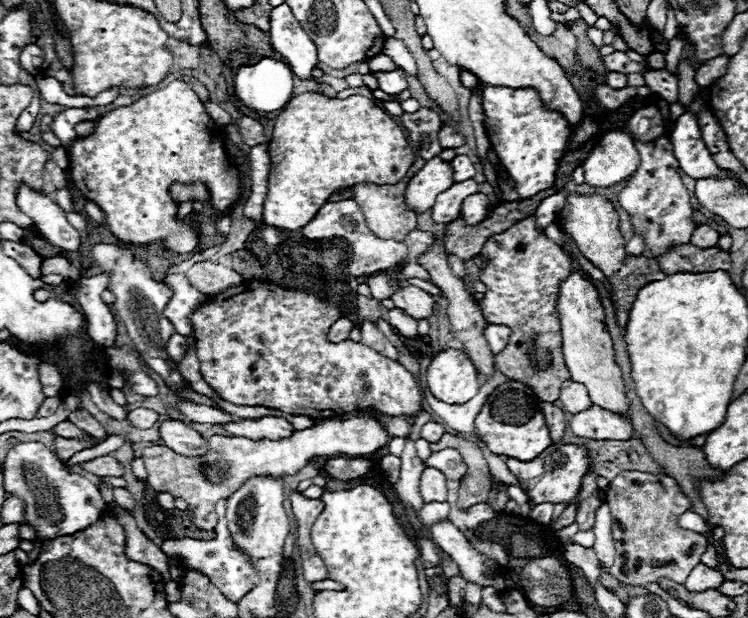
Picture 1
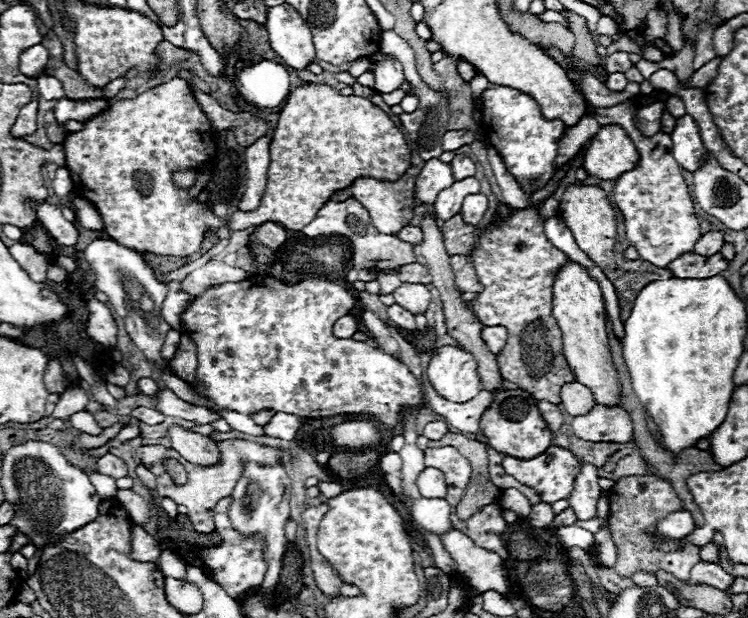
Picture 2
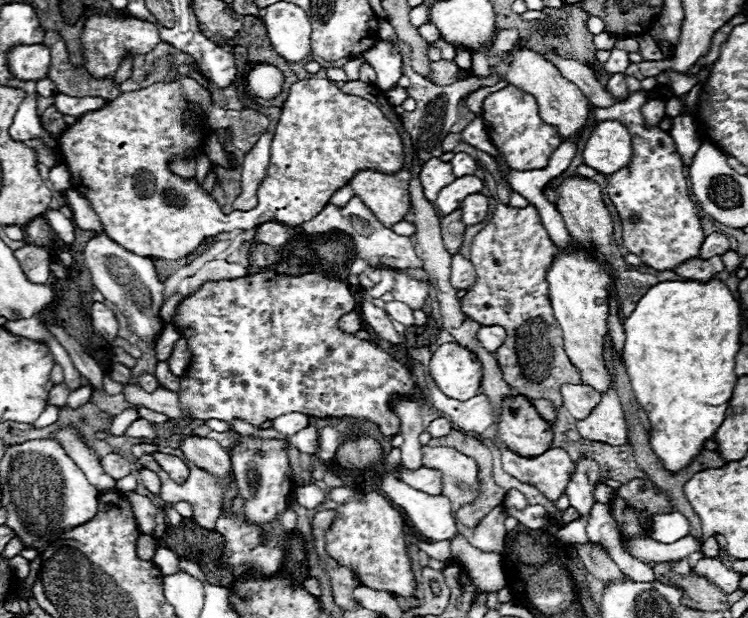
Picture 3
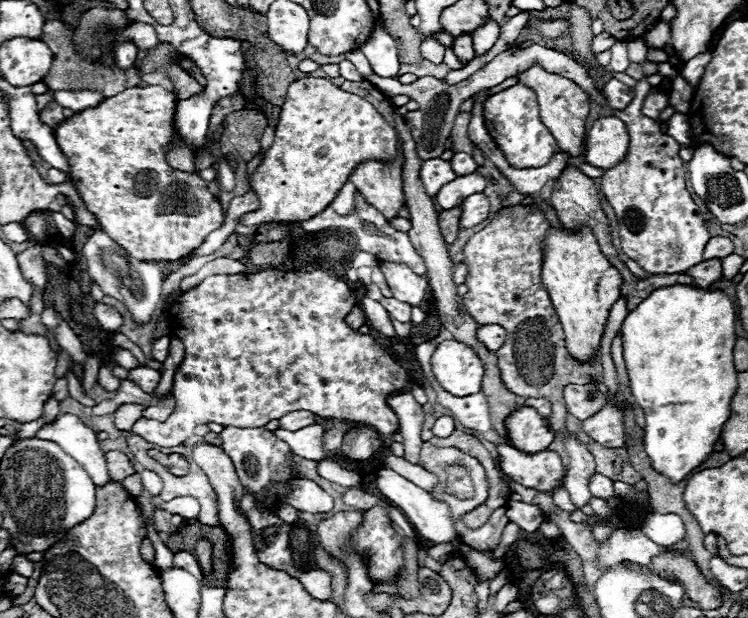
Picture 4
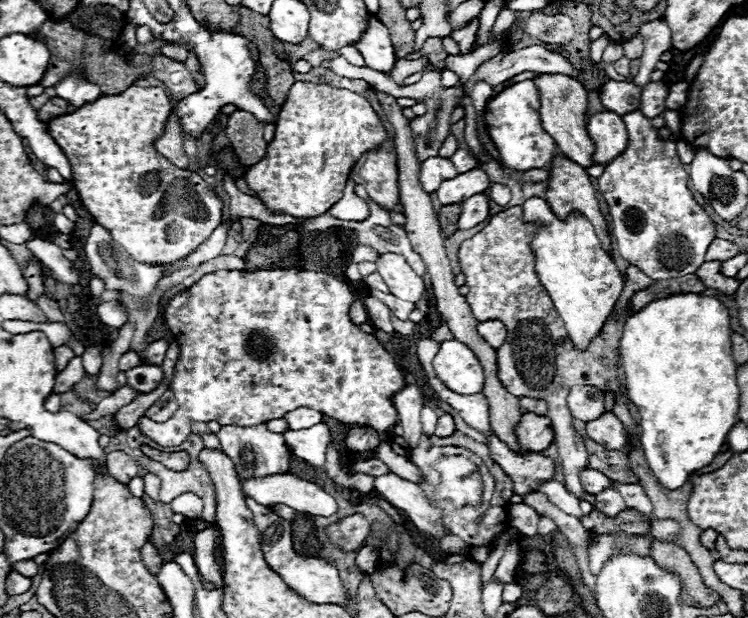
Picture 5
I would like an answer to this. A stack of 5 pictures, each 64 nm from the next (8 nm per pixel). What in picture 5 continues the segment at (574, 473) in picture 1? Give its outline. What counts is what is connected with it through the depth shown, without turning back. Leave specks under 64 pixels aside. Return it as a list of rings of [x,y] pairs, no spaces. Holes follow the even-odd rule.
[[[496,434],[486,436],[486,446],[488,446],[488,450],[490,450],[490,458],[492,458],[496,464],[500,464],[500,466],[504,468],[504,472],[512,478],[512,482],[514,482],[514,492],[520,494],[520,496],[526,494],[530,488],[536,488],[540,482],[552,480],[552,476],[554,476],[554,462],[552,462],[550,458],[544,458],[542,454],[532,452],[532,454],[528,454],[526,458],[524,458],[524,456],[518,456],[518,454],[514,454],[504,442],[500,442],[500,438],[496,438]]]

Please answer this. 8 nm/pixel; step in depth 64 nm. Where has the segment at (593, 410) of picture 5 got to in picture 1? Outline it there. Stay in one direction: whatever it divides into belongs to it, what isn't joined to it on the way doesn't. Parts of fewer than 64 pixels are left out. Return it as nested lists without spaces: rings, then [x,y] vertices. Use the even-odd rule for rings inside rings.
[[[572,380],[562,384],[560,402],[562,402],[562,408],[570,414],[578,414],[578,412],[588,410],[592,406],[592,400],[590,400],[590,394],[588,394],[586,386],[578,384],[578,382],[572,382]]]

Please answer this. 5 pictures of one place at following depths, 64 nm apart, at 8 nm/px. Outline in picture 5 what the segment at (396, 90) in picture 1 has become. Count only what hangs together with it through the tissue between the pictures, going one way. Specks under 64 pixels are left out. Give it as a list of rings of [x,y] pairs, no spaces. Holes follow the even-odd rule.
[[[374,16],[368,18],[368,30],[364,30],[360,42],[354,42],[354,46],[364,56],[366,66],[378,72],[390,72],[396,64],[396,54],[394,54],[390,34],[386,26]]]

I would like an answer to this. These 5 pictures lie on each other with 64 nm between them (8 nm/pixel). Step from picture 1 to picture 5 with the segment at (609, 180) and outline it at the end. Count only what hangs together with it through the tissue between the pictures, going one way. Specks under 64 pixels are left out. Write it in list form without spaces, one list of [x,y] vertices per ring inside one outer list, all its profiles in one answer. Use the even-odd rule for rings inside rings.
[[[604,110],[588,116],[588,134],[594,140],[594,162],[596,164],[608,164],[612,158],[624,152],[628,144],[628,132],[624,126],[622,116],[616,112]]]

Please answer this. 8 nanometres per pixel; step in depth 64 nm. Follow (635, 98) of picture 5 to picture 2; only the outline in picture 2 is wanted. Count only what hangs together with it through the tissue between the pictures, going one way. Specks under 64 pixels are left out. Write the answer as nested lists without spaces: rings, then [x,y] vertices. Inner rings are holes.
[[[614,72],[614,74],[608,74],[606,86],[608,86],[610,90],[614,90],[614,92],[622,92],[622,90],[626,88],[626,84],[628,84],[628,80],[626,80],[626,76],[624,76],[622,72]]]

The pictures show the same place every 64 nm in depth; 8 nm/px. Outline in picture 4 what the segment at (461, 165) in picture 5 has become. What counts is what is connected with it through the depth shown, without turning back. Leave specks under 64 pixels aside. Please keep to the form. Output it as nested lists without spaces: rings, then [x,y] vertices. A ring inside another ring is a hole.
[[[454,152],[454,156],[452,156],[450,162],[452,162],[452,168],[456,170],[458,176],[460,174],[472,174],[478,168],[476,160],[470,154],[466,154],[466,152]]]

